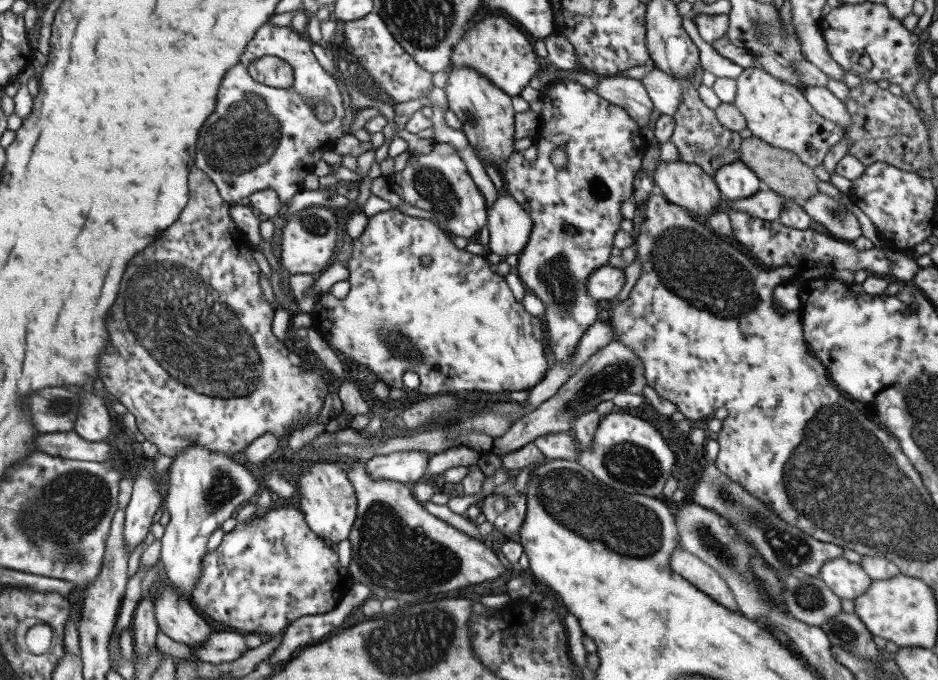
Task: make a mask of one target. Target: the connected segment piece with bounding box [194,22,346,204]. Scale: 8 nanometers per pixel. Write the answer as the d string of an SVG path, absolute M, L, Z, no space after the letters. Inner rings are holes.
M270 22L264 23L248 43L238 64L229 68L226 76L222 78L216 110L200 128L200 140L196 144L194 164L214 181L221 198L227 203L240 203L242 198L249 197L254 192L271 188L286 204L294 195L302 191L304 178L314 173L314 166L322 159L322 154L327 150L334 150L338 140L345 135L344 131L340 131L344 117L346 117L346 108L344 108L344 98L340 88L334 77L318 63L312 53L309 39L295 32L291 27L275 27ZM268 55L277 56L290 64L293 70L292 87L271 88L250 77L248 65L253 60ZM322 98L326 98L334 108L334 119L330 122L322 122L314 115L314 106Z

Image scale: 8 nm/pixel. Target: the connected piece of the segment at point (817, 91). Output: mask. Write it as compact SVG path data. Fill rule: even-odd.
M826 87L804 88L803 94L816 113L823 118L830 120L842 129L846 129L850 125L850 114L844 106L844 101L836 98Z

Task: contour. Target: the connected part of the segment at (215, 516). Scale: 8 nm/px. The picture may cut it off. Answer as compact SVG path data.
M190 445L185 451L178 453L168 470L168 482L166 482L165 498L162 502L164 510L170 514L170 521L165 526L164 535L161 538L160 564L165 570L164 576L169 583L184 597L192 596L192 588L196 586L202 566L204 566L204 556L207 553L207 542L210 535L221 528L222 523L228 518L232 518L234 512L243 504L247 504L249 499L256 498L259 491L263 489L263 480L256 479L252 470L246 466L241 459L234 460L235 456L230 456L220 451L211 451L202 445Z

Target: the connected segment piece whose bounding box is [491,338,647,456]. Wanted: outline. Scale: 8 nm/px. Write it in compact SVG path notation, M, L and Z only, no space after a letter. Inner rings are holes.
M614 338L597 350L594 356L590 356L586 364L558 388L555 395L545 400L536 410L514 421L502 436L493 439L491 452L501 456L514 452L545 434L572 431L575 418L586 411L596 409L600 402L613 400L622 392L642 394L644 386L647 385L644 371L644 362L636 356L635 350Z

